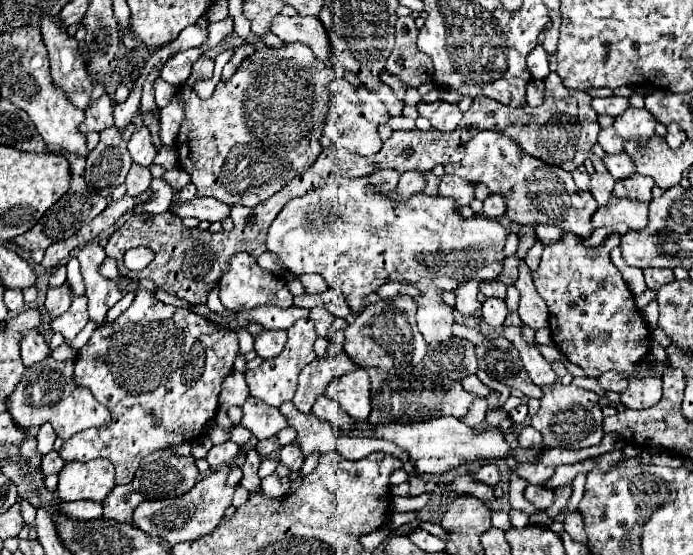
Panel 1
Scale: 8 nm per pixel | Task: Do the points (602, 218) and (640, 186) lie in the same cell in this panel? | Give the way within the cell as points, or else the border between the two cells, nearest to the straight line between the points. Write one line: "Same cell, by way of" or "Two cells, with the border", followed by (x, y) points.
Two cells, with the border (613, 196), (620, 199), (643, 201), (644, 203), (649, 204)

